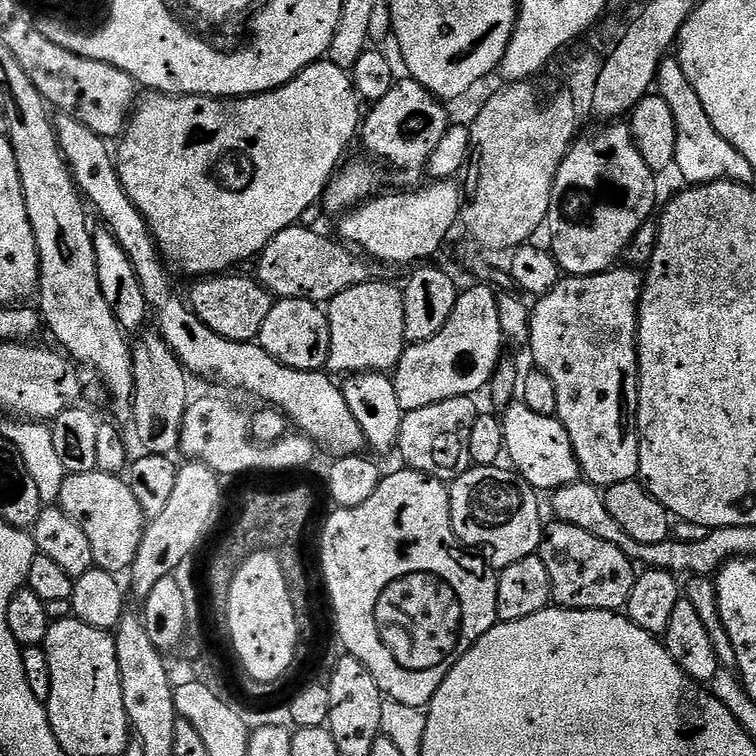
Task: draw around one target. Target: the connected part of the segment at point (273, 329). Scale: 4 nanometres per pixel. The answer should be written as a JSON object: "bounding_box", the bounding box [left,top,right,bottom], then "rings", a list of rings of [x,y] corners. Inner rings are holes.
{"bounding_box":[258,299,330,372],"rings":[[[277,299],[270,314],[266,314],[266,322],[262,322],[258,343],[266,350],[266,354],[282,362],[282,366],[319,372],[327,365],[330,354],[328,313],[321,305],[309,300]]]}

